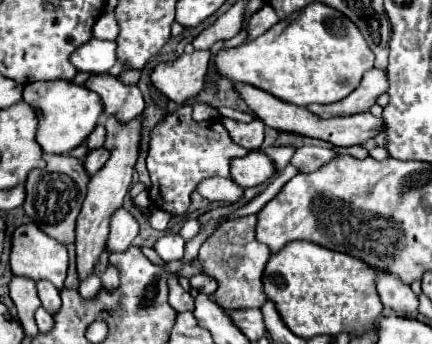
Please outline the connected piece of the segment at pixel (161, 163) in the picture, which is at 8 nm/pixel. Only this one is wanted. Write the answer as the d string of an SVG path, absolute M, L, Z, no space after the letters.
M167 114L161 122L151 130L149 140L149 156L147 170L151 174L151 202L169 212L169 214L185 214L189 208L189 196L197 188L203 178L211 176L229 176L229 160L245 156L247 150L231 140L229 132L221 124L221 120L205 120L191 128L181 122L177 114Z

